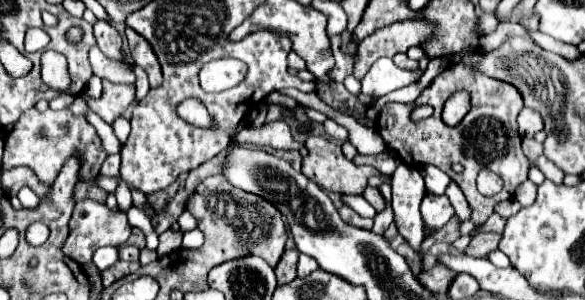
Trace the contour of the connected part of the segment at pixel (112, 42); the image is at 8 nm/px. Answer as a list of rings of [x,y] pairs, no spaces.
[[[97,20],[95,26],[93,26],[93,30],[95,30],[97,46],[101,48],[101,52],[103,52],[109,60],[123,62],[123,64],[129,66],[129,68],[135,66],[135,62],[133,62],[131,58],[123,58],[123,56],[121,56],[121,44],[123,44],[123,40],[121,40],[119,32],[117,32],[111,24],[107,24],[107,22],[103,22],[103,20]]]

